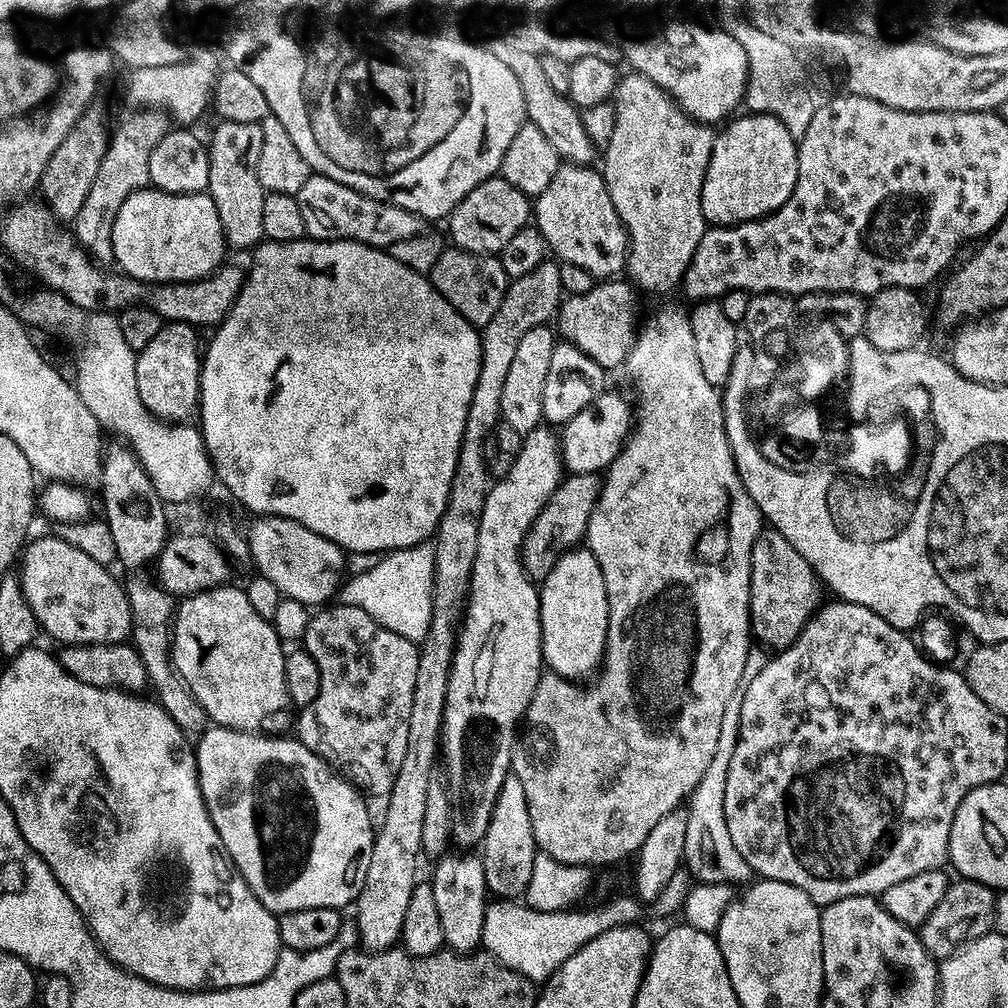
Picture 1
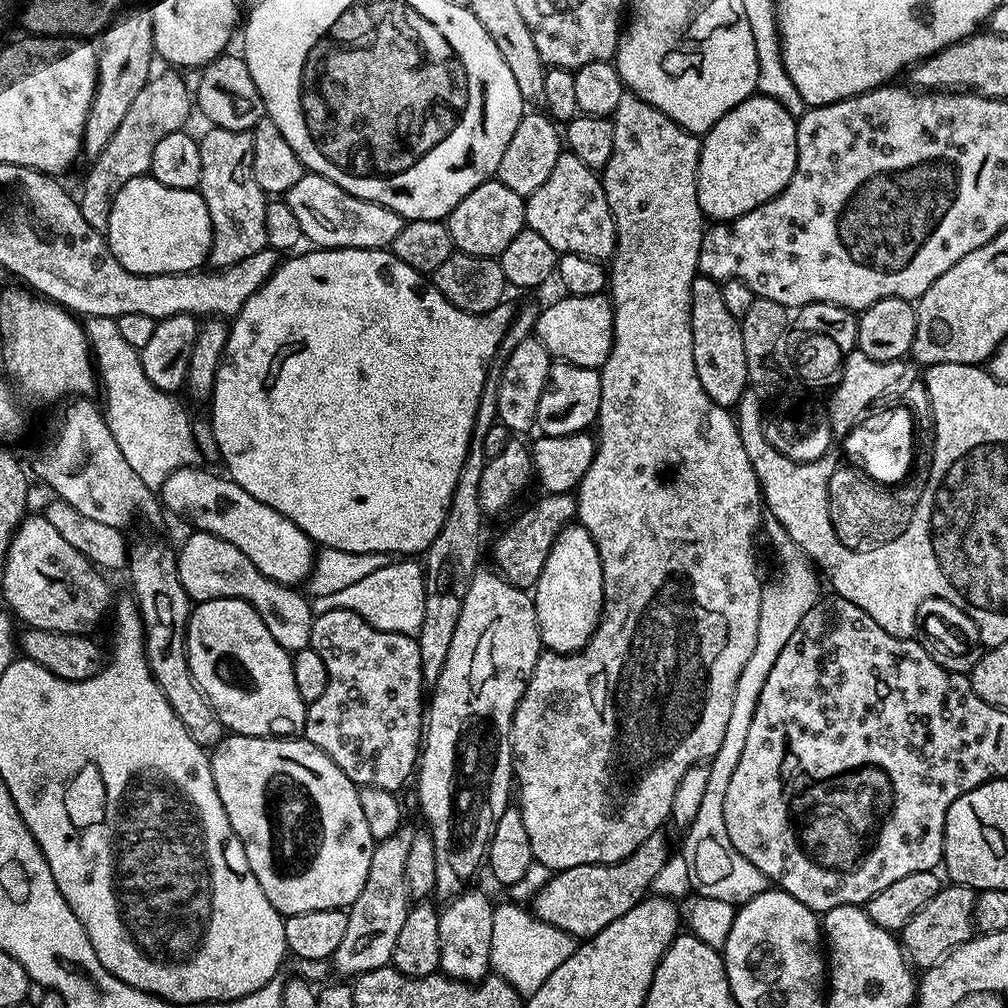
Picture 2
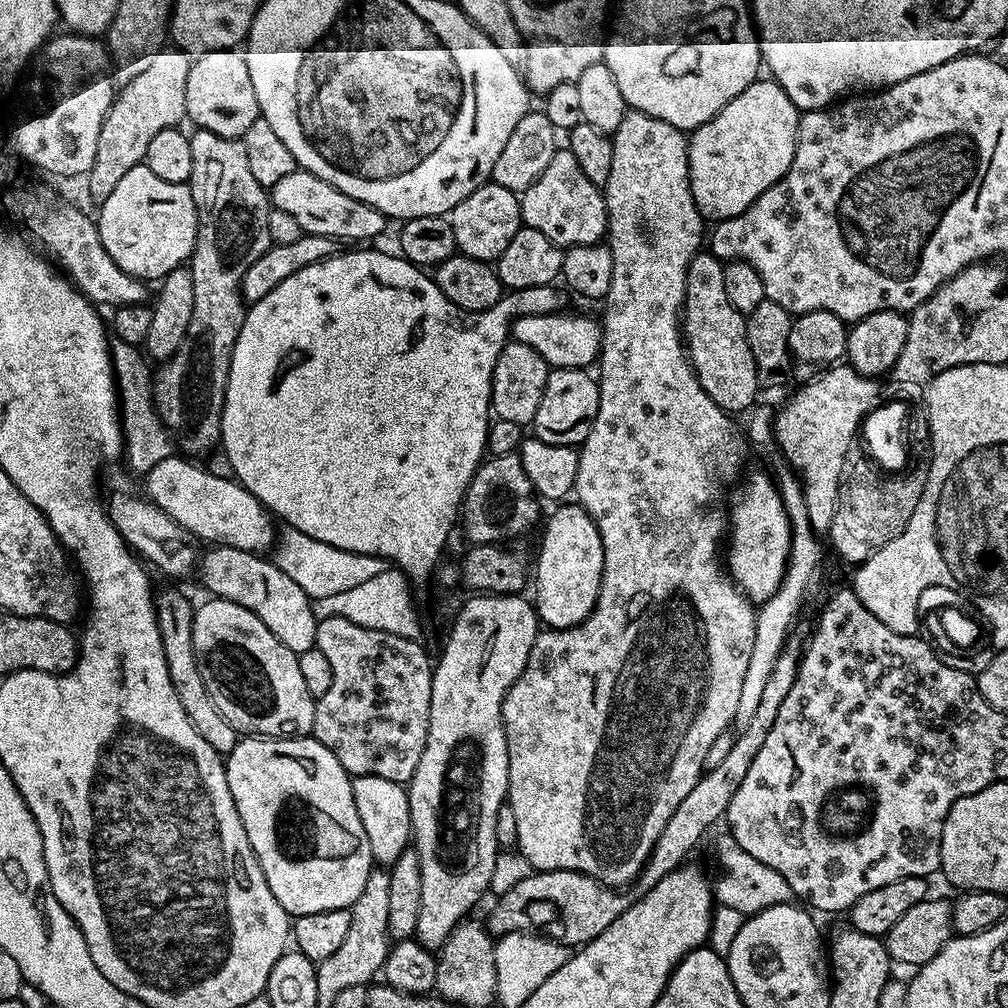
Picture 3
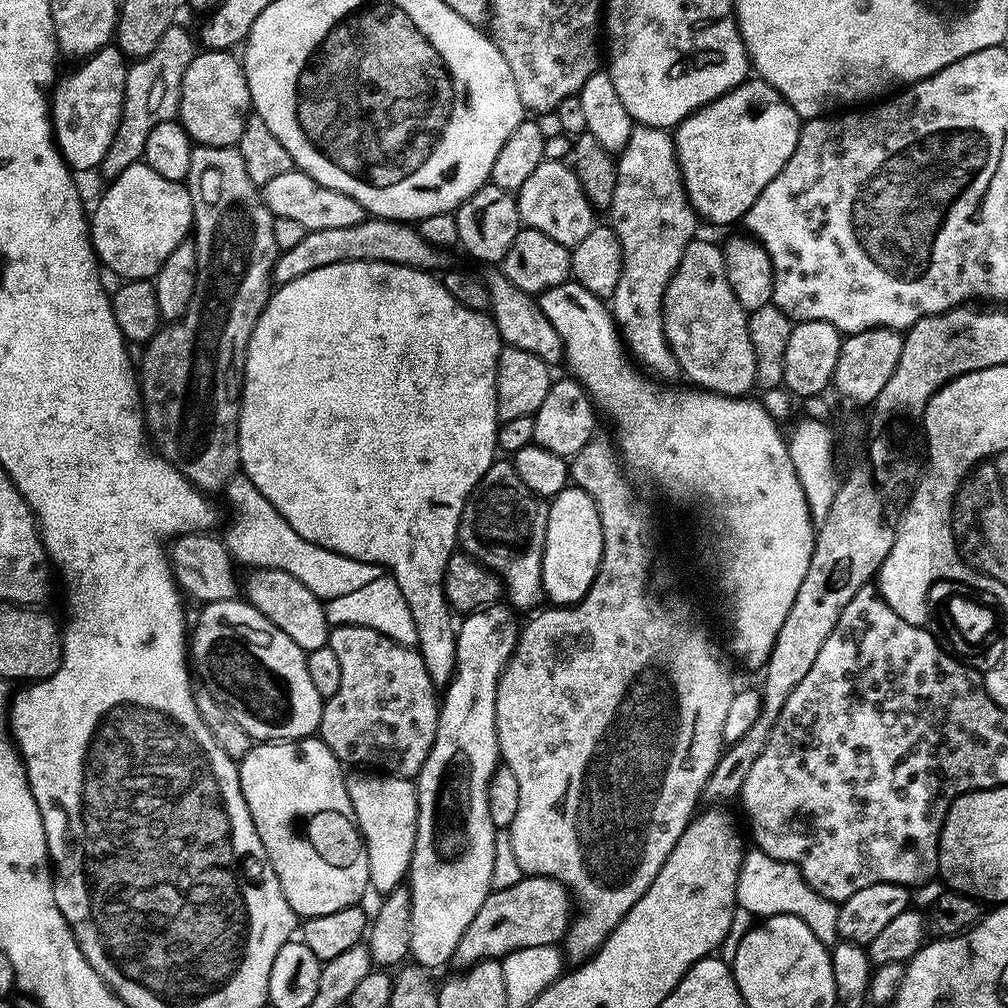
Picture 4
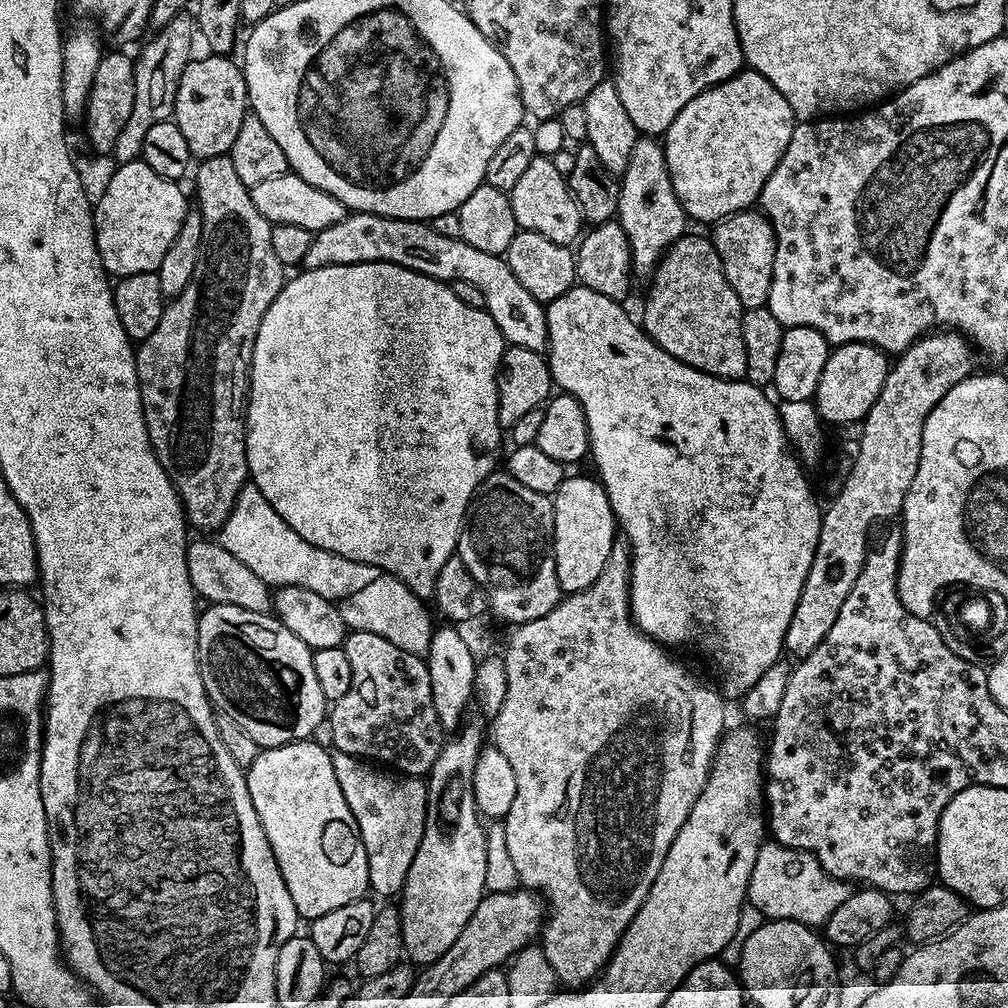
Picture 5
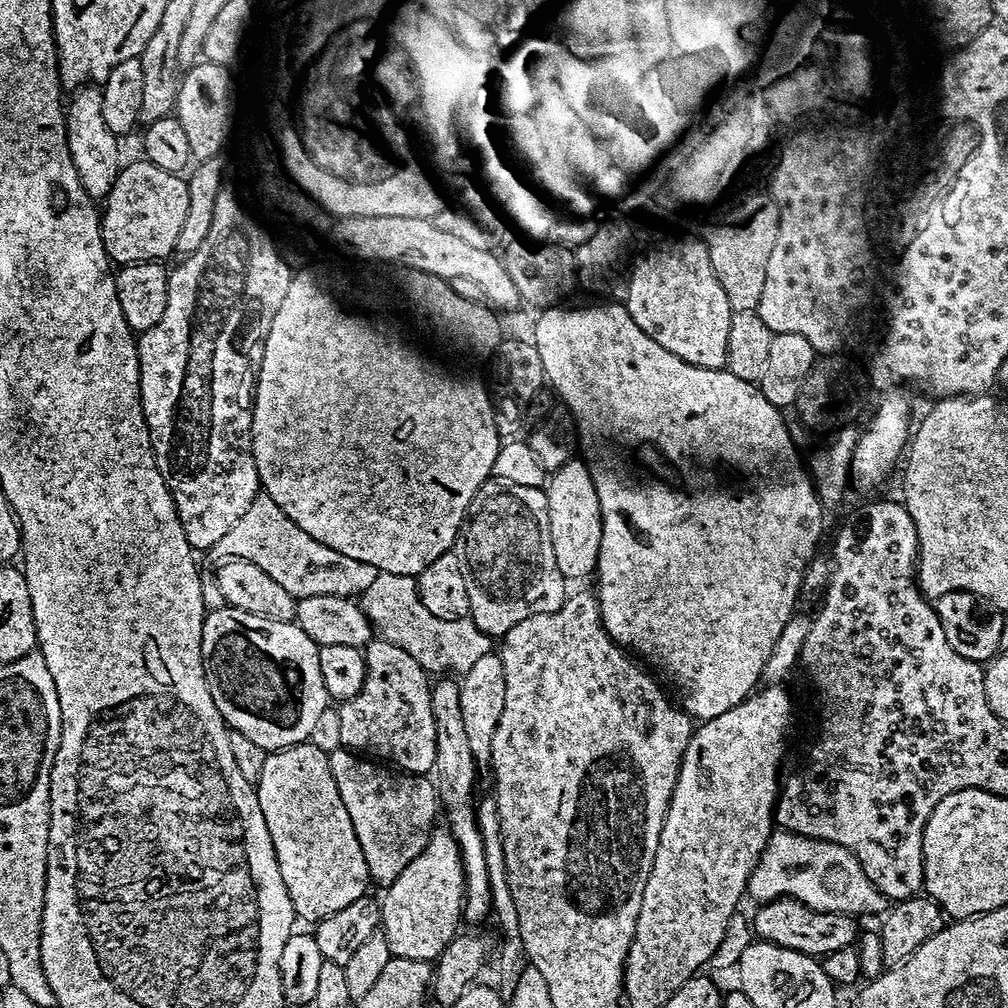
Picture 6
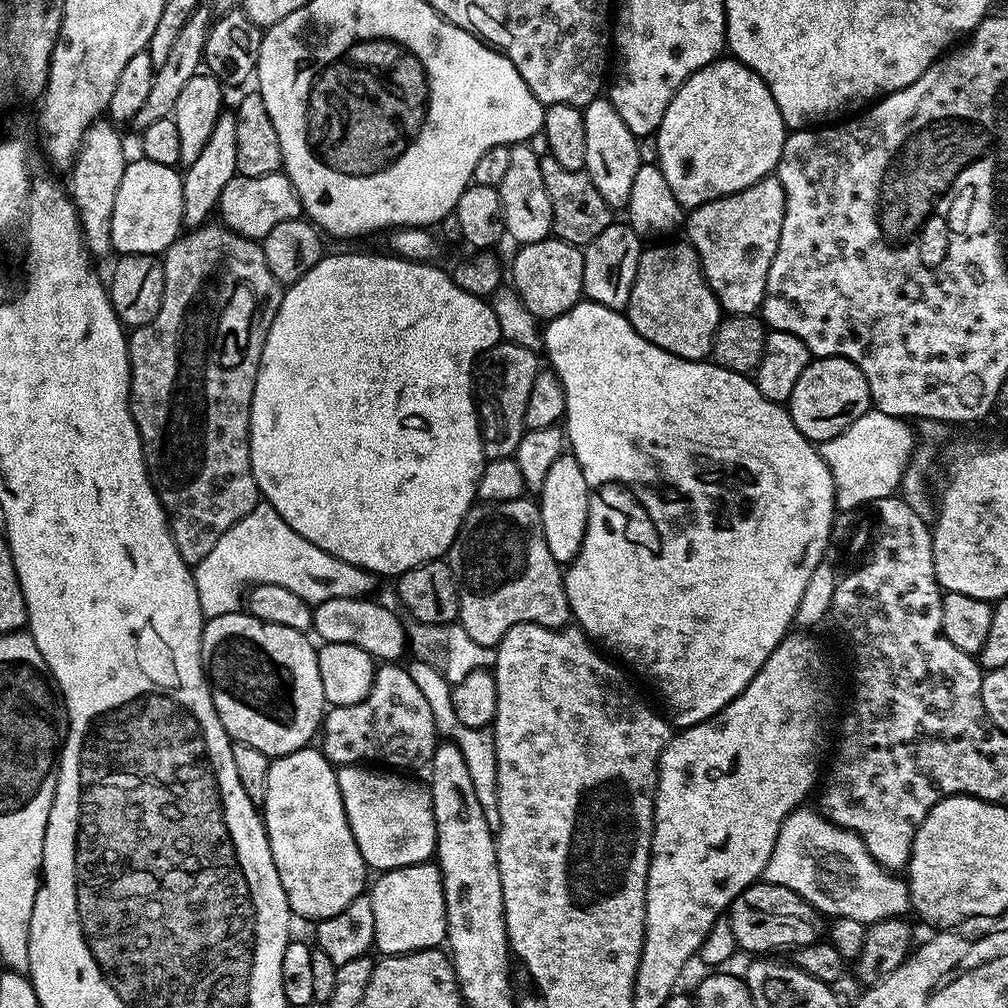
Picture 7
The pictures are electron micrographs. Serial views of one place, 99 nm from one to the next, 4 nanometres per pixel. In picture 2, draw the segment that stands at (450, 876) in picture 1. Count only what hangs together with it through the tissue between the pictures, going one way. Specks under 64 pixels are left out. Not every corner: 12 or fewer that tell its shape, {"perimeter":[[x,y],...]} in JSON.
{"perimeter":[[465,890],[439,909],[439,971],[489,975],[493,901]]}

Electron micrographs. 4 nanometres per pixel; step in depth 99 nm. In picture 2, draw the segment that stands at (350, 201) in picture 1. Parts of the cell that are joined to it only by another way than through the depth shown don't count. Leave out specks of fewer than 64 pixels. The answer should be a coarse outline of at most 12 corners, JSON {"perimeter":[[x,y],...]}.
{"perimeter":[[305,171],[286,193],[304,240],[387,249],[406,223]]}

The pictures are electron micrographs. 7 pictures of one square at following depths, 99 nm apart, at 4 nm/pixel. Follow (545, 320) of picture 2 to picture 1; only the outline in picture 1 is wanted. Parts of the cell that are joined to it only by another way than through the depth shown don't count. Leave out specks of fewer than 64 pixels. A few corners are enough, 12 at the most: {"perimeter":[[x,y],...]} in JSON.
{"perimeter":[[627,279],[568,296],[559,335],[619,369],[638,331]]}

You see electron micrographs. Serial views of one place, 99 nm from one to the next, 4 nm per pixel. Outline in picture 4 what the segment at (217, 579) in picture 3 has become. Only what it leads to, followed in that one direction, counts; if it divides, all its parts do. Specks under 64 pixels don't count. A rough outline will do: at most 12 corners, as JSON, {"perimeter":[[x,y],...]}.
{"perimeter":[[273,568],[251,575],[247,603],[305,653],[327,645],[324,604]]}

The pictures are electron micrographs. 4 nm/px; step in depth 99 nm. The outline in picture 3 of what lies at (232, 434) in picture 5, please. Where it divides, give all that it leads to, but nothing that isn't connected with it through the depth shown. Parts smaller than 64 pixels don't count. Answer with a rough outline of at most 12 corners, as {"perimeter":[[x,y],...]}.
{"perimeter":[[196,130],[194,314],[152,393],[181,453],[220,444],[246,270],[273,245],[243,139]]}

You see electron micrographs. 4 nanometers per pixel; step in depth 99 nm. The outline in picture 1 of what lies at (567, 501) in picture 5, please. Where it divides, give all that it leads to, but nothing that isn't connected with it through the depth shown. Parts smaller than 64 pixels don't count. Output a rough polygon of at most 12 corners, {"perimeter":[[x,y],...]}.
{"perimeter":[[564,552],[538,591],[543,663],[568,680],[604,663],[598,558]]}

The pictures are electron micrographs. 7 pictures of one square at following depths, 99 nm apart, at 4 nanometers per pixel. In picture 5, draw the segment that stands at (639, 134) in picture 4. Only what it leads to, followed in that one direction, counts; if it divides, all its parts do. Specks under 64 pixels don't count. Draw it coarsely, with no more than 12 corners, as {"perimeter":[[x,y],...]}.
{"perimeter":[[656,138],[637,139],[616,216],[651,277],[689,217]]}

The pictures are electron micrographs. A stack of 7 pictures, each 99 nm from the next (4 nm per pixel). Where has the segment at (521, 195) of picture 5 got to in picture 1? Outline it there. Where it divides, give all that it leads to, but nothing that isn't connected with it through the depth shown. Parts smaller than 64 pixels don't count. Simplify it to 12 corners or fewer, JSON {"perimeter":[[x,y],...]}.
{"perimeter":[[561,163],[535,197],[534,227],[557,261],[594,278],[628,263],[603,175]]}

